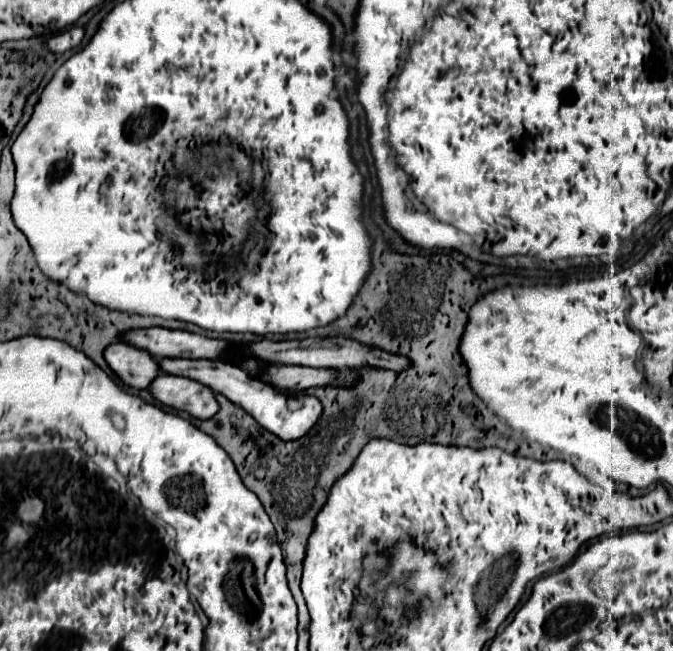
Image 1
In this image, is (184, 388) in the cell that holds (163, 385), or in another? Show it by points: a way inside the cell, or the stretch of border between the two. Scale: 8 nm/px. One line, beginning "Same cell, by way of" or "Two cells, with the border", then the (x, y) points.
Same cell, by way of (174, 385)

